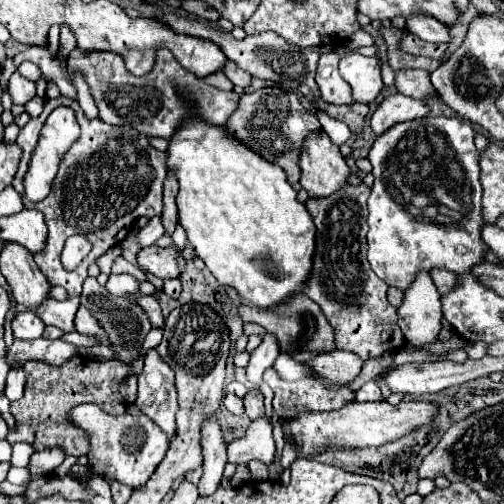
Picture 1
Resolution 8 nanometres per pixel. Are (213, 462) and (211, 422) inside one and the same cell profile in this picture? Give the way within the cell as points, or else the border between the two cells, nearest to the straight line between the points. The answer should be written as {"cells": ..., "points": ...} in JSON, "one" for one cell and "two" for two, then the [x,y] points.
{"cells":"one","points":[[213,442]]}

